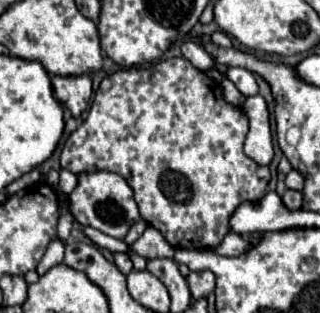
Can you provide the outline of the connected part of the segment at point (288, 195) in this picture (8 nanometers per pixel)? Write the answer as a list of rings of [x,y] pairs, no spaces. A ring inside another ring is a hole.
[[[287,189],[285,195],[283,195],[283,203],[287,205],[287,209],[301,209],[301,205],[303,205],[303,193]]]

